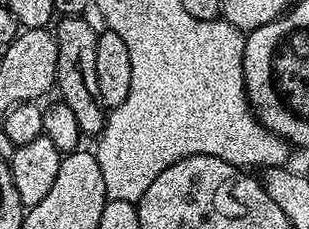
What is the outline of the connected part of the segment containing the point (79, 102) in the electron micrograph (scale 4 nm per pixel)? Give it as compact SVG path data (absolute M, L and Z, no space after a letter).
M64 16L57 21L58 28L53 29L58 43L56 60L56 92L62 95L68 111L74 115L74 124L91 138L97 137L106 124L108 115L100 98L100 82L96 78L96 42L99 33L82 16Z

